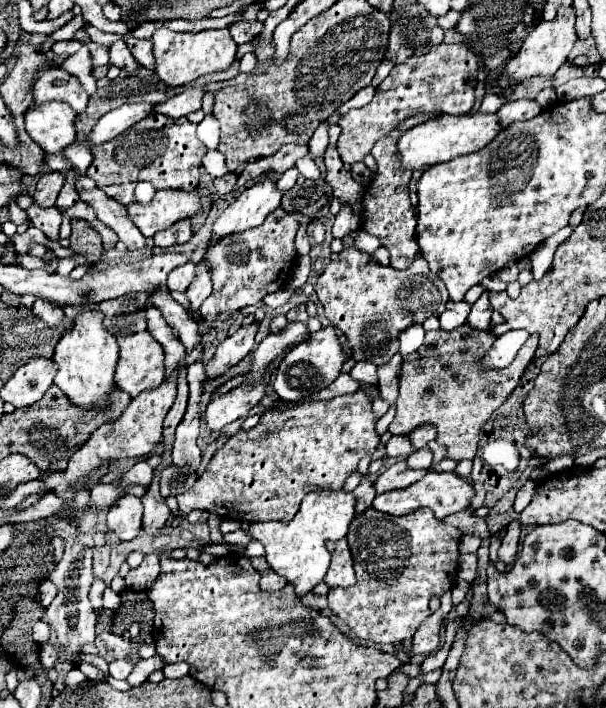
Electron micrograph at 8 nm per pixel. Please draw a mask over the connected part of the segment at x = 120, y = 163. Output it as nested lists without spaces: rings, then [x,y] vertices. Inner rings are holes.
[[[157,114],[157,116],[141,120],[141,124],[135,124],[133,128],[129,128],[129,132],[123,132],[121,136],[93,148],[93,162],[87,170],[87,176],[91,176],[107,196],[111,196],[113,200],[121,204],[135,202],[135,186],[139,182],[151,182],[155,190],[193,192],[199,184],[199,166],[201,166],[201,158],[205,156],[205,152],[207,152],[207,146],[199,142],[195,134],[195,124],[191,124],[187,118],[175,120],[175,118]]]

